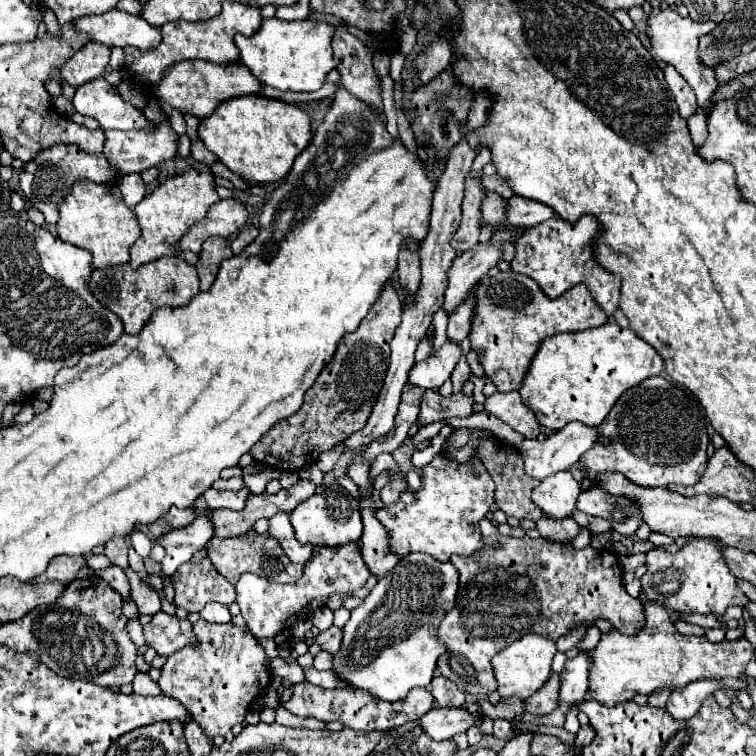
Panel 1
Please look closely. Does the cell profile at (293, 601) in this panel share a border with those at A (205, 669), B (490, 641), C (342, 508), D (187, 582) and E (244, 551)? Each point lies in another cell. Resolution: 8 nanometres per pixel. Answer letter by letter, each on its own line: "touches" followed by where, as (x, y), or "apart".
A: touches (251, 633)
B: apart
C: touches (337, 545)
D: touches (234, 593)
E: touches (270, 580)

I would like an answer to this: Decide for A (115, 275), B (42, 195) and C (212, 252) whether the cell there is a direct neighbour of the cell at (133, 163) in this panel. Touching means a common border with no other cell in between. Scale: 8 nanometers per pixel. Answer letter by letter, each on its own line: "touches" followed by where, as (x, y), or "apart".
A: apart
B: touches (110, 164)
C: apart

